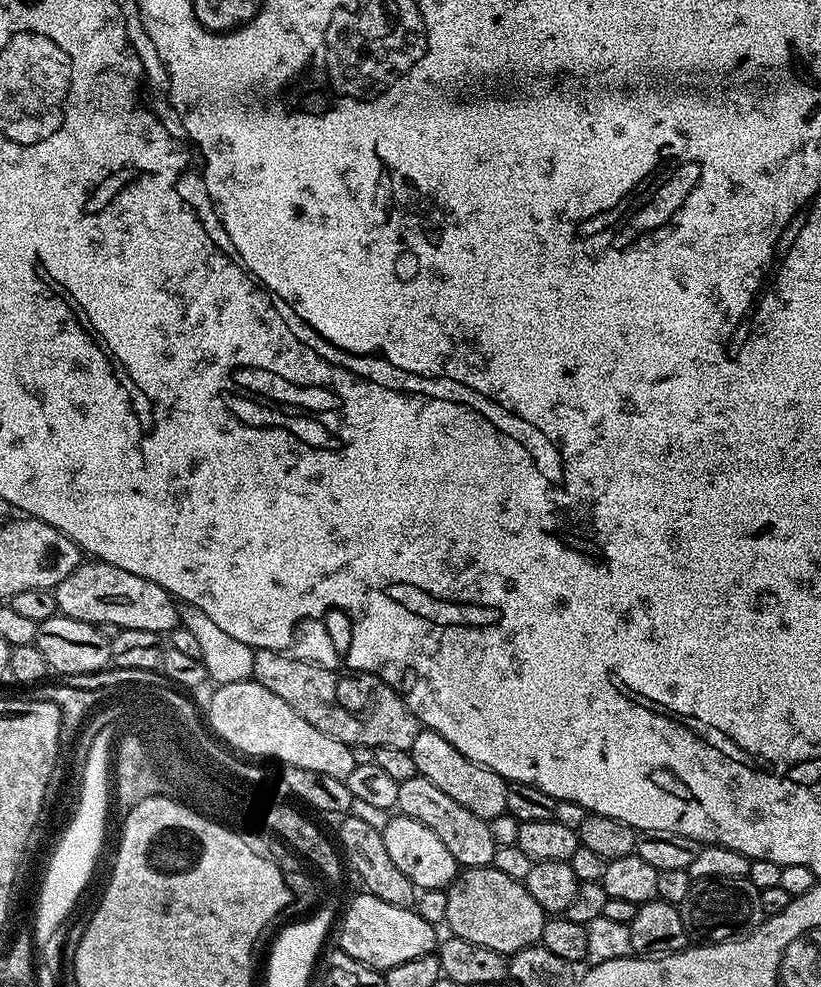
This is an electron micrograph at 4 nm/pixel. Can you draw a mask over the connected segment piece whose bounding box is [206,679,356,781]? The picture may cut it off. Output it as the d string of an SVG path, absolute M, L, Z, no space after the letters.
M257 680L221 684L215 691L208 700L206 712L213 718L219 739L229 749L245 757L273 756L289 768L318 770L318 774L330 774L330 778L342 781L354 770L351 744L338 742L338 738L330 738L330 734L322 734L322 730L310 726L302 714L290 710L278 694L270 694Z

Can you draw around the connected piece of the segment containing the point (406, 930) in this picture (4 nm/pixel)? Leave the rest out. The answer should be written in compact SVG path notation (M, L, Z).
M361 891L359 895L349 902L344 917L339 917L339 951L350 954L350 958L377 970L402 966L402 962L410 962L410 958L437 951L437 925L426 922L426 918L422 918L412 908L390 906L390 902L382 902L382 898L374 898L365 891Z

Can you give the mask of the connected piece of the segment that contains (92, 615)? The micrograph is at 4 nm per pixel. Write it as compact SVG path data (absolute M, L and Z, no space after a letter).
M92 558L81 562L72 573L62 578L54 591L57 613L87 624L99 626L102 622L110 622L120 629L150 630L161 634L171 633L180 624L177 601L166 589L146 578L138 578L138 574L130 574L130 570L110 566L104 560Z

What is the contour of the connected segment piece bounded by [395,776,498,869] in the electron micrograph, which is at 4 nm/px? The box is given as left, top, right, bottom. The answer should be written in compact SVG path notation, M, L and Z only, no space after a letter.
M415 776L406 778L398 786L398 802L395 811L401 816L414 818L414 822L422 822L433 834L454 854L457 865L461 869L487 868L491 865L498 845L494 842L494 834L490 834L487 820L478 818L478 814L470 814L466 806L454 802L443 790L438 790L434 782L426 782L426 778Z

